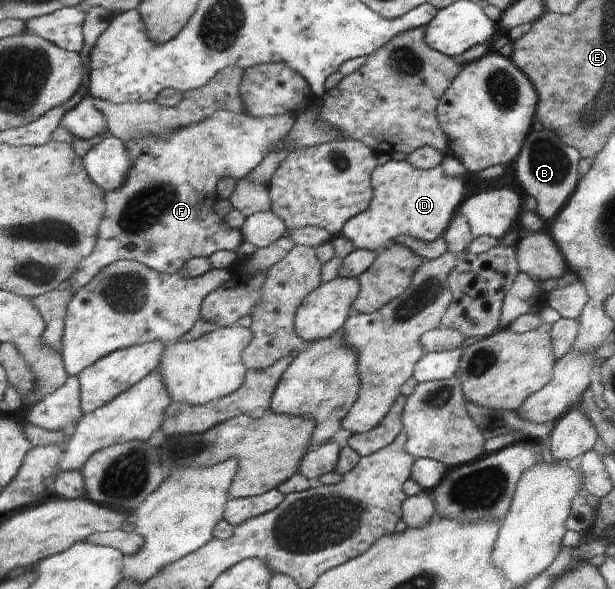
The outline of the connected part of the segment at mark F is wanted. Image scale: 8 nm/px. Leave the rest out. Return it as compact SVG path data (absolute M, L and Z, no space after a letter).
M219 110L206 120L181 126L168 135L149 134L125 140L124 146L132 161L127 181L120 188L105 194L106 215L98 230L96 249L80 262L68 285L75 286L77 291L109 265L121 260L133 260L157 272L174 274L179 273L181 267L193 258L207 258L219 251L235 252L245 241L244 235L240 228L230 228L224 222L225 215L218 214L214 209L217 181L223 175L230 175L229 165L251 165L251 169L257 167L268 153L286 139L295 125L296 118L289 114L254 118L244 113Z

